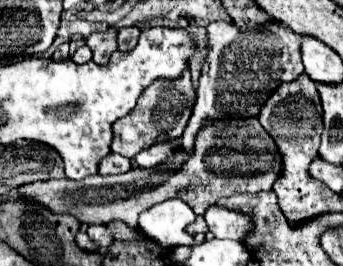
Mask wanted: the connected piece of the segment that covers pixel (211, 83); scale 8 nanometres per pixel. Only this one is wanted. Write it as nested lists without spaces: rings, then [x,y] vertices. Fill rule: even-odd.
[[[210,22],[206,30],[210,52],[200,76],[200,86],[196,90],[198,98],[186,130],[178,140],[154,144],[154,148],[146,148],[146,152],[134,156],[132,162],[136,162],[138,168],[154,168],[174,152],[186,152],[192,156],[198,130],[204,124],[222,118],[256,118],[262,104],[270,98],[270,92],[274,92],[282,82],[296,80],[304,72],[300,60],[300,36],[282,24],[238,28],[226,22]]]

